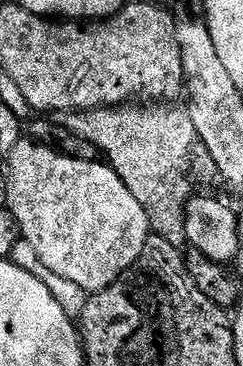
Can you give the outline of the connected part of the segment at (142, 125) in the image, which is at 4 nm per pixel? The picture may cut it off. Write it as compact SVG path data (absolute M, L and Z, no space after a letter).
M125 104L122 106L114 106L111 108L101 108L98 110L57 110L51 115L52 122L58 124L58 128L66 128L70 132L74 132L74 136L82 136L82 140L90 140L90 144L94 144L94 148L102 155L103 161L112 167L112 170L122 180L122 184L126 184L126 188L130 188L130 192L138 199L138 204L142 204L142 208L148 217L148 224L153 235L156 234L164 242L169 242L169 247L180 248L185 245L184 237L184 208L188 205L188 201L197 193L196 186L200 186L208 177L213 177L216 165L210 156L210 152L206 148L206 144L202 144L202 136L198 136L198 128L194 128L192 118L183 109L180 110L176 104L148 104L152 106L140 106L144 104Z

